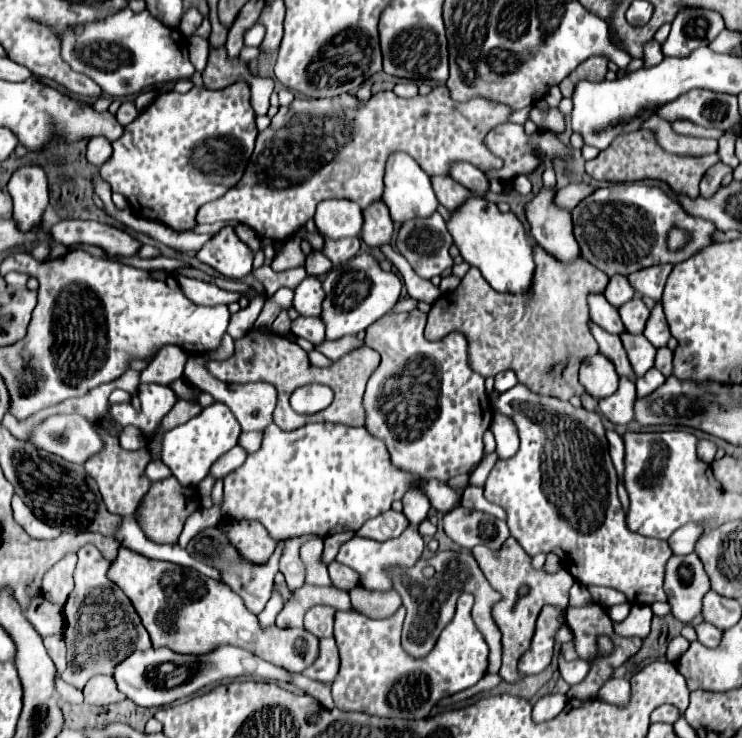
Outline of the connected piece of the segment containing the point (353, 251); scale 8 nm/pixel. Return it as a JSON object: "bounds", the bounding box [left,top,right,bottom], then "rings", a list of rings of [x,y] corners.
{"bounds":[322,237,360,265],"rings":[[[324,237],[324,249],[322,253],[332,261],[332,265],[340,265],[348,259],[352,259],[354,255],[358,255],[360,249],[360,239],[352,237],[352,239],[328,239]]]}

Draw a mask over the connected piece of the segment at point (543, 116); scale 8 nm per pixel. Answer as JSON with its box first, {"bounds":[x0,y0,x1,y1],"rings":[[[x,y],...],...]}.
{"bounds":[530,107,566,133],"rings":[[[534,107],[530,111],[530,119],[536,121],[538,129],[548,129],[552,133],[562,133],[566,129],[564,115],[562,115],[562,111],[558,107],[548,107],[548,109]]]}

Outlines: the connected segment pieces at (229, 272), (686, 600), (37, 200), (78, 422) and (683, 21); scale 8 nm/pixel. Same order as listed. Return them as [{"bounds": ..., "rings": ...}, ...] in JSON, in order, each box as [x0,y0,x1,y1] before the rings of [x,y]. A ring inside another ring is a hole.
[{"bounds":[196,225,252,279],"rings":[[[232,225],[222,227],[202,245],[196,257],[228,279],[242,279],[252,271],[252,251],[238,239]]]},{"bounds":[664,553,710,623],"rings":[[[696,553],[672,555],[668,559],[666,571],[664,571],[664,591],[668,595],[668,603],[670,603],[672,615],[676,619],[680,619],[682,623],[690,623],[694,617],[700,615],[702,595],[706,595],[706,591],[710,591],[710,579],[706,579],[706,571]]]},{"bounds":[8,167,48,231],"rings":[[[20,167],[8,181],[8,193],[14,199],[14,219],[22,231],[40,223],[48,207],[48,179],[42,167]]]},{"bounds":[30,415,102,463],"rings":[[[52,415],[34,427],[30,441],[72,463],[84,463],[102,449],[94,425],[82,415]]]},{"bounds":[662,9,722,57],"rings":[[[682,9],[672,21],[672,31],[662,45],[666,57],[686,57],[694,49],[708,45],[722,31],[722,15],[716,11]]]}]

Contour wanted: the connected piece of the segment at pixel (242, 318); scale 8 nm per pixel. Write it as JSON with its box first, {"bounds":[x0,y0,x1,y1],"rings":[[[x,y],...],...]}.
{"bounds":[226,291,266,339],"rings":[[[262,291],[262,293],[256,295],[254,299],[250,299],[248,309],[242,309],[242,311],[230,315],[230,323],[228,323],[226,333],[232,335],[234,339],[238,339],[238,337],[242,337],[242,335],[246,333],[248,327],[254,327],[254,321],[258,319],[258,315],[260,315],[260,311],[262,311],[264,297],[266,297],[266,291]]]}

